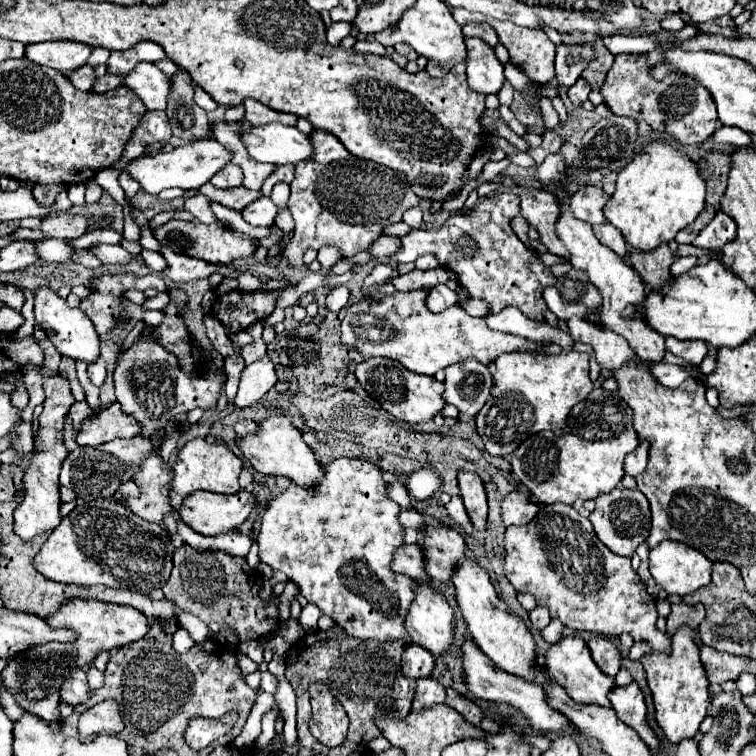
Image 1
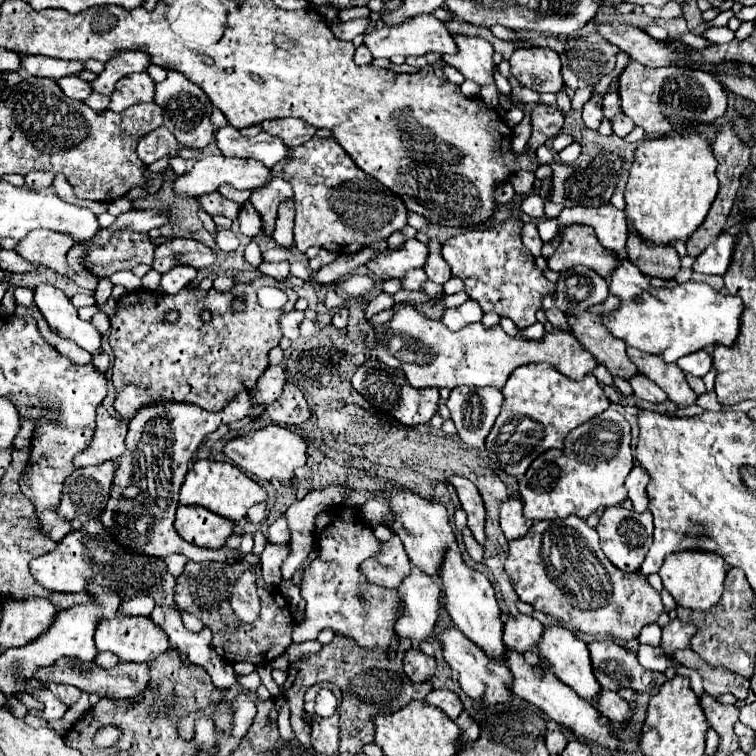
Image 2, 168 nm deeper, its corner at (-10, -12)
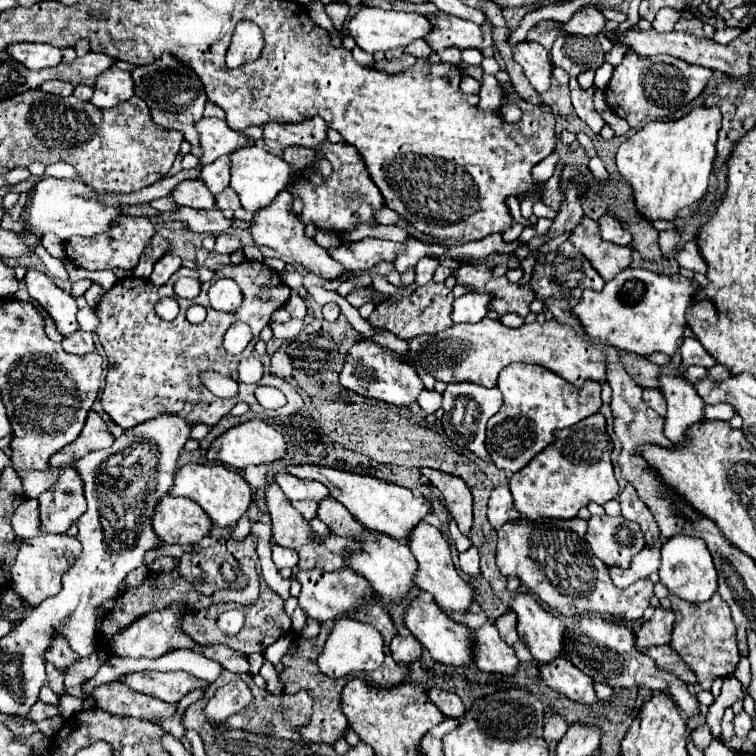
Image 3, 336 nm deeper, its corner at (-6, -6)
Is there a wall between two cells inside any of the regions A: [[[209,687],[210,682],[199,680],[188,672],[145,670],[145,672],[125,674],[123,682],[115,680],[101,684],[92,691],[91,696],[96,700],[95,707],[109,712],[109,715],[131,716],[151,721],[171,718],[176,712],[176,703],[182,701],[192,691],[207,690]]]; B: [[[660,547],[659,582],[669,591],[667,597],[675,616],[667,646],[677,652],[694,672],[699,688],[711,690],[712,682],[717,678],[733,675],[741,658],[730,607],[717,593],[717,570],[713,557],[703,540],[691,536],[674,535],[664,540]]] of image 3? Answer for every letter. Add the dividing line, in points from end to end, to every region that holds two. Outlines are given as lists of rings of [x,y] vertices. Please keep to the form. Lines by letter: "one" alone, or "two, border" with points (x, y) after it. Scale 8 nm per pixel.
A: two, border (122, 683), (136, 691), (152, 695), (167, 703), (175, 703)
B: two, border (669, 592), (671, 591), (677, 597), (694, 602), (706, 601), (716, 593)

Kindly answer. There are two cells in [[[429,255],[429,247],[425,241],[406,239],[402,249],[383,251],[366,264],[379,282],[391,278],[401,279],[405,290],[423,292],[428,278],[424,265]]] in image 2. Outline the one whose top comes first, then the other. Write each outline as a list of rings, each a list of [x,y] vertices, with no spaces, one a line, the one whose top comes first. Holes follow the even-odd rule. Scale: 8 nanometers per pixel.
[[[406,239],[402,249],[383,251],[366,264],[379,282],[391,278],[401,279],[408,270],[423,268],[429,255],[429,247],[425,241]]]
[[[423,268],[408,270],[404,278],[401,278],[403,288],[409,291],[415,290],[415,292],[423,292],[423,286],[427,281],[428,278]]]

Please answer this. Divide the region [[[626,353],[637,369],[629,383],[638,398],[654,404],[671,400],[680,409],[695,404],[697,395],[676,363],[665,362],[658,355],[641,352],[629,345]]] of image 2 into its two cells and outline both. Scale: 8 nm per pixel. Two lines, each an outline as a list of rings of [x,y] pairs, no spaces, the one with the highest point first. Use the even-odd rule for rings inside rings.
[[[627,345],[626,353],[635,364],[637,371],[648,376],[662,391],[666,392],[668,399],[680,409],[694,405],[697,395],[689,386],[685,373],[676,363],[665,362],[658,355],[641,352],[637,348]]]
[[[635,372],[629,379],[630,386],[638,398],[650,403],[660,404],[666,402],[668,396],[666,392],[662,391],[657,384],[652,382],[648,376],[642,374],[642,372]]]

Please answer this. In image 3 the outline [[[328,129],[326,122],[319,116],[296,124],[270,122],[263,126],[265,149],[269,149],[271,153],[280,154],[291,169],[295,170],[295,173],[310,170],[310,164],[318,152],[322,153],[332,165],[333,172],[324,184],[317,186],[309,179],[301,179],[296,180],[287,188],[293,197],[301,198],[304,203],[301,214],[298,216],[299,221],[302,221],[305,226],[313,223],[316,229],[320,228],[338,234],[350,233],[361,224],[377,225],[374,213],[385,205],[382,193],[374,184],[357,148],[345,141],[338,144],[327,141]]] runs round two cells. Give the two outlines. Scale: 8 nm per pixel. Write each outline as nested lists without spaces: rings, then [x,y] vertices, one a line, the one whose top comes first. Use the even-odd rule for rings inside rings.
[[[314,116],[296,124],[279,124],[270,122],[263,126],[265,149],[280,154],[285,148],[305,147],[315,150],[326,139],[328,132],[322,117]]]
[[[325,141],[315,150],[305,147],[290,147],[285,148],[280,155],[288,162],[291,169],[295,170],[295,173],[302,173],[303,170],[310,170],[310,164],[318,152],[329,160],[333,168],[333,172],[324,184],[317,186],[309,179],[301,179],[296,180],[287,188],[293,197],[301,198],[304,203],[301,214],[298,216],[299,221],[302,221],[305,226],[313,223],[316,229],[320,228],[338,234],[350,233],[352,229],[361,224],[377,225],[374,213],[385,205],[384,198],[374,184],[357,148],[345,141],[338,144]]]

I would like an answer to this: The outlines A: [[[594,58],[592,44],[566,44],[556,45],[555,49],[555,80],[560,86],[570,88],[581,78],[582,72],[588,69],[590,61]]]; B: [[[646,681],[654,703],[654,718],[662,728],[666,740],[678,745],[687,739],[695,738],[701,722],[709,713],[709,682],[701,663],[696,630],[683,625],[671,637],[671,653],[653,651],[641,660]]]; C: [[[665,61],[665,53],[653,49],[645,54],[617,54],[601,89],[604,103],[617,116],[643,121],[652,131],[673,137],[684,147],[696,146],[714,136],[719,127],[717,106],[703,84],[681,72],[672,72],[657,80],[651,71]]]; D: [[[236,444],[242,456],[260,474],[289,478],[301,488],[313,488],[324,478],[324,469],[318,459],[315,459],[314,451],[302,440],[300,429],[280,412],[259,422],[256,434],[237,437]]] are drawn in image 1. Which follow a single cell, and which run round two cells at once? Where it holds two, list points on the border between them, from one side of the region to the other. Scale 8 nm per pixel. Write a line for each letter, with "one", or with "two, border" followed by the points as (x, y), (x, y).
A: one
B: one
C: one
D: one

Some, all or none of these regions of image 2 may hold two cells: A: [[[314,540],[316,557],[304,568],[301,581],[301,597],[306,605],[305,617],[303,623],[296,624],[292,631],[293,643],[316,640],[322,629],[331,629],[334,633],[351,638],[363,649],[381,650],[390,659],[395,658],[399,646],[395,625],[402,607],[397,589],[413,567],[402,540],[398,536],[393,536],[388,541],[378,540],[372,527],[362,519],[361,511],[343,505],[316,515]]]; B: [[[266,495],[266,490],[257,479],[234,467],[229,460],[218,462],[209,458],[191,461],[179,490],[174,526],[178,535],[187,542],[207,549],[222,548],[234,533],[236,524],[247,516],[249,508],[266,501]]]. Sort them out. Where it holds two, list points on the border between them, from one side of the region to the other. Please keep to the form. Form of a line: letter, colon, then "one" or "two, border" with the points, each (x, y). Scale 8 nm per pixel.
A: two, border (383, 541), (379, 551), (368, 557), (359, 567), (371, 582), (396, 589)
B: two, border (179, 505), (203, 506), (216, 514), (232, 519), (236, 523)

